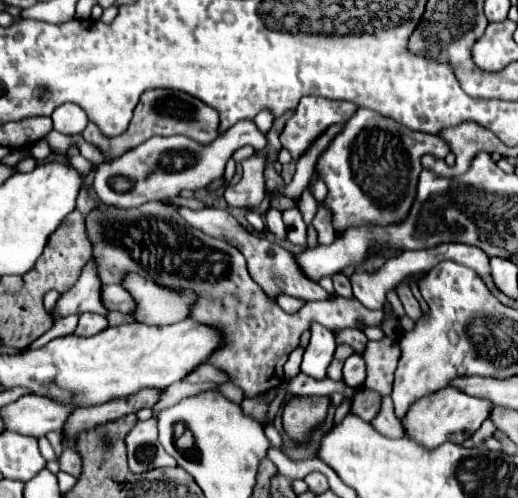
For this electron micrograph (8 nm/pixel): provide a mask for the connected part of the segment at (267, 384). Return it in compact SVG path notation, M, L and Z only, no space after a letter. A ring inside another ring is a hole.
M147 202L131 210L99 206L85 216L85 222L101 282L123 284L129 274L139 274L155 284L173 290L193 290L197 294L187 318L213 326L223 336L225 344L221 344L205 364L225 372L229 380L245 392L245 398L255 398L281 384L283 364L299 344L299 336L309 330L313 322L329 330L345 330L355 328L359 320L363 320L365 326L375 326L383 320L383 310L373 312L361 306L357 298L349 300L341 296L305 302L297 314L289 316L251 280L241 252L221 238L191 228L185 220L177 218L175 206L163 202Z

